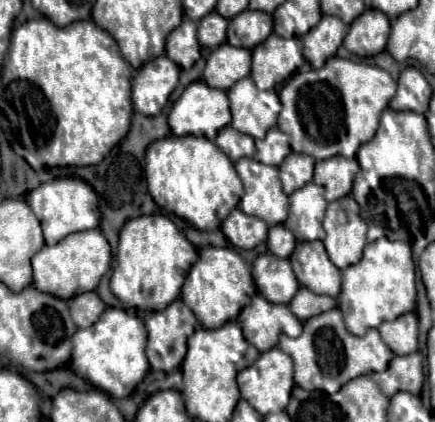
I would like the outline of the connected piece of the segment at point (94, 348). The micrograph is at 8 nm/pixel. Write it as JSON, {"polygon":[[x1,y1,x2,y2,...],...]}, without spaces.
{"polygon":[[107,308,93,326,83,330,79,328,73,334,71,368,81,378,87,378,93,386,105,390,109,396,125,398,149,372,145,342,147,332,139,318,129,316,123,308]]}

